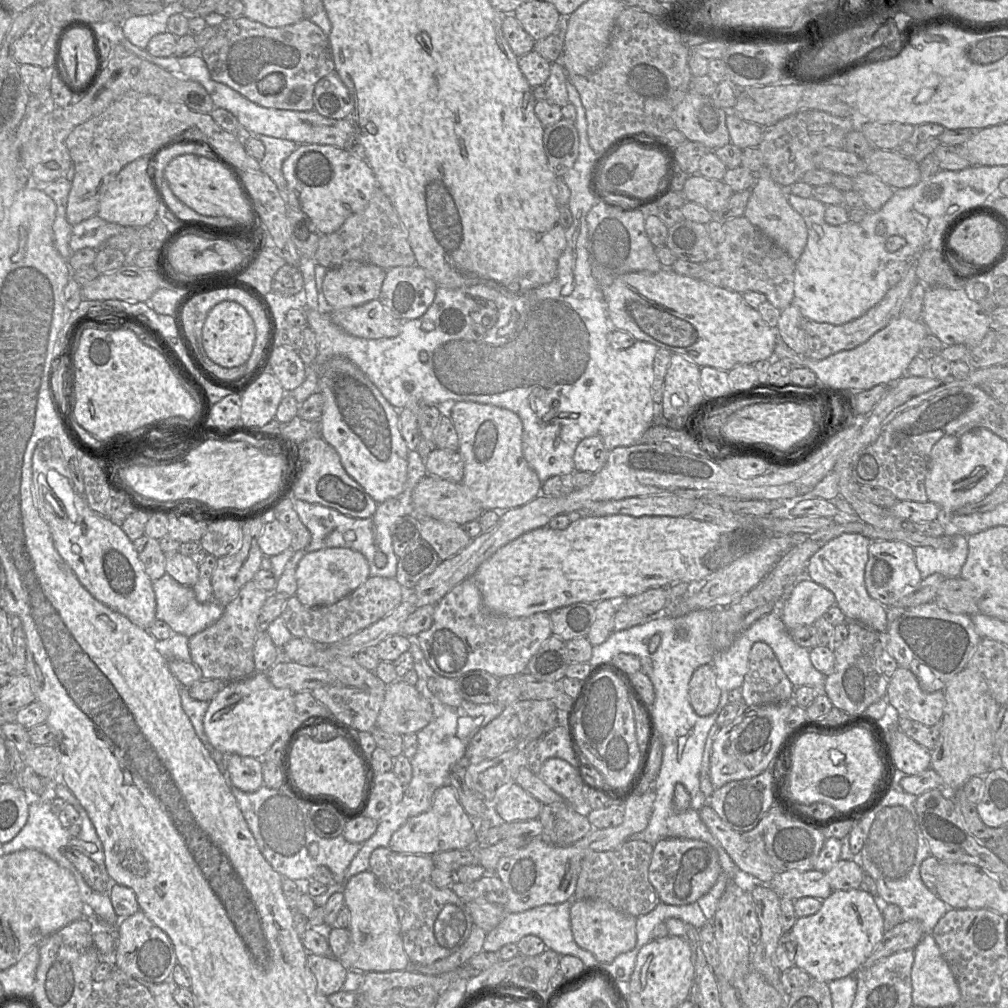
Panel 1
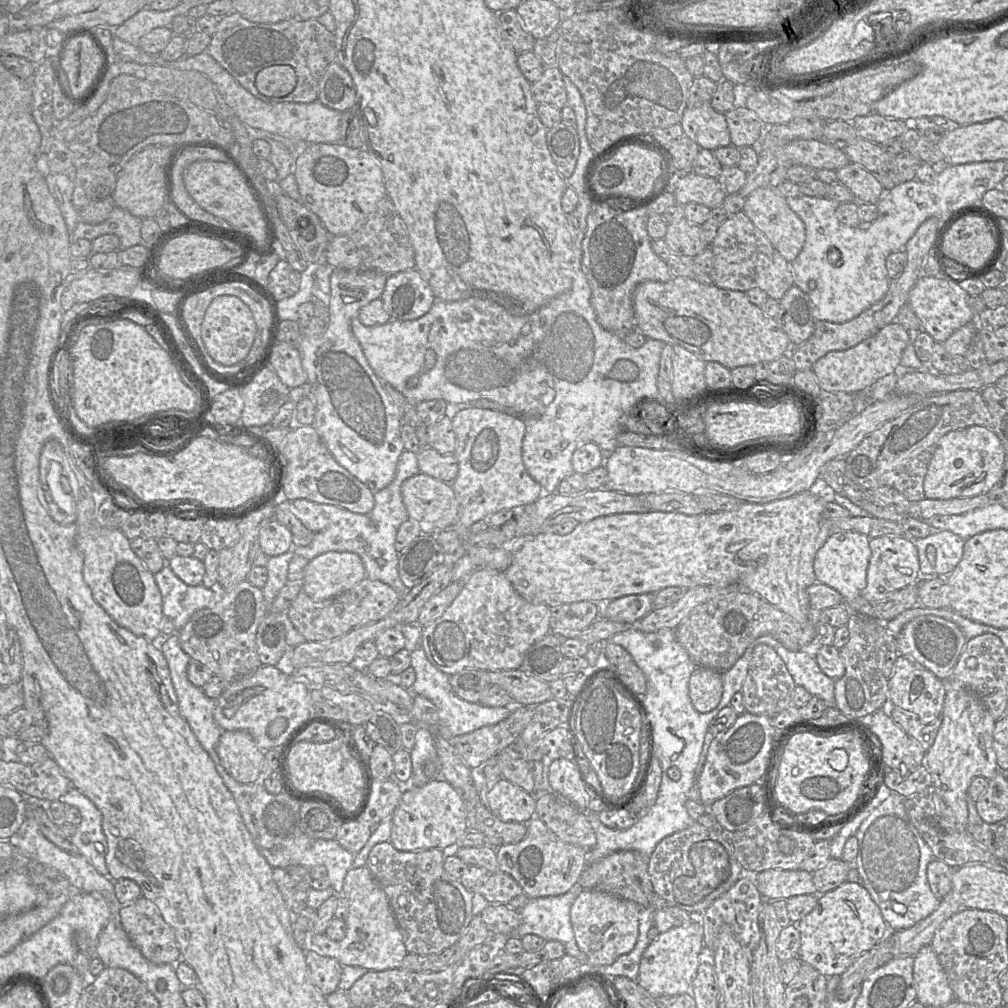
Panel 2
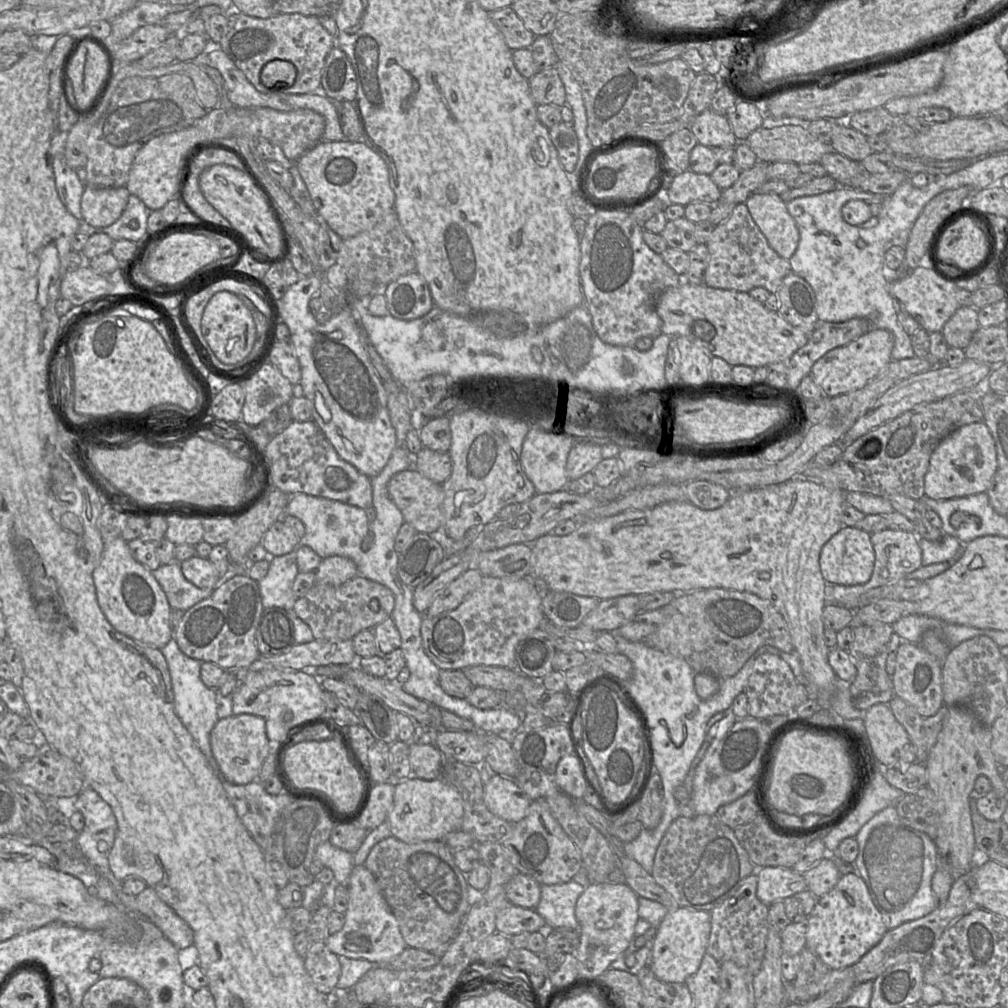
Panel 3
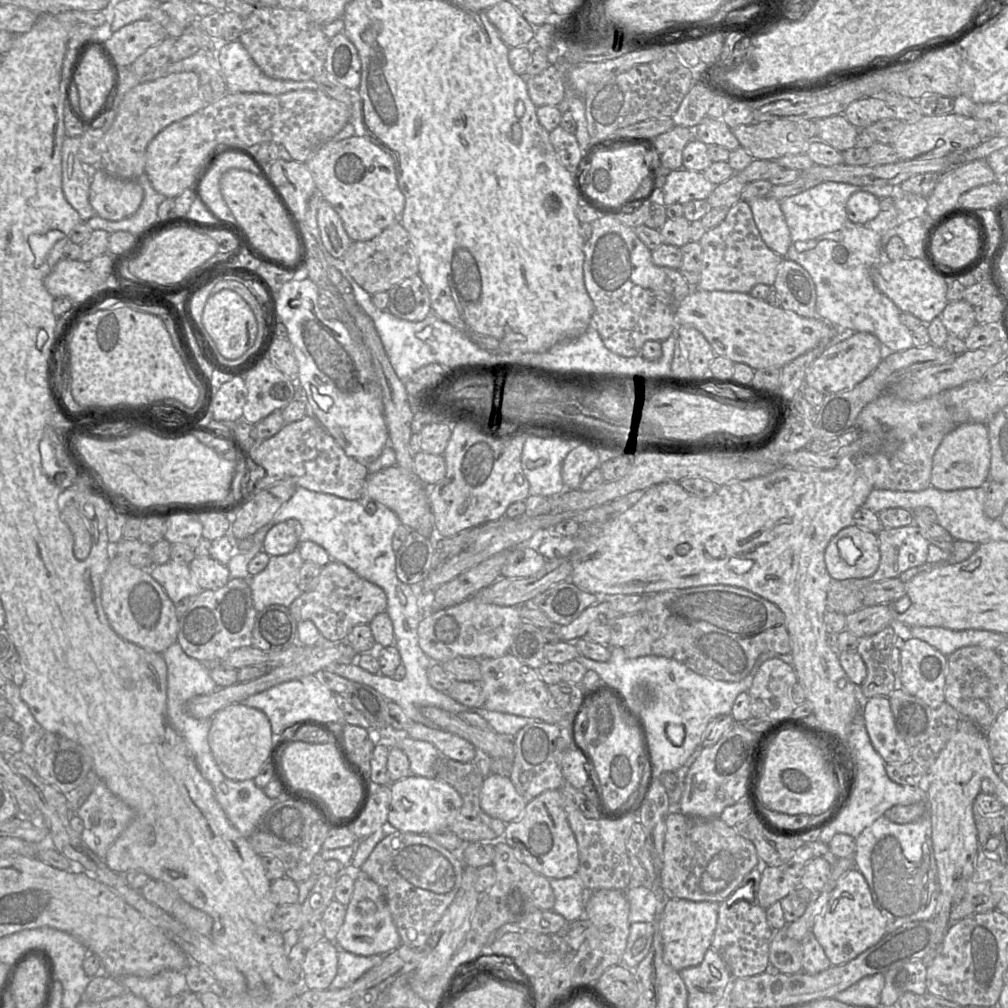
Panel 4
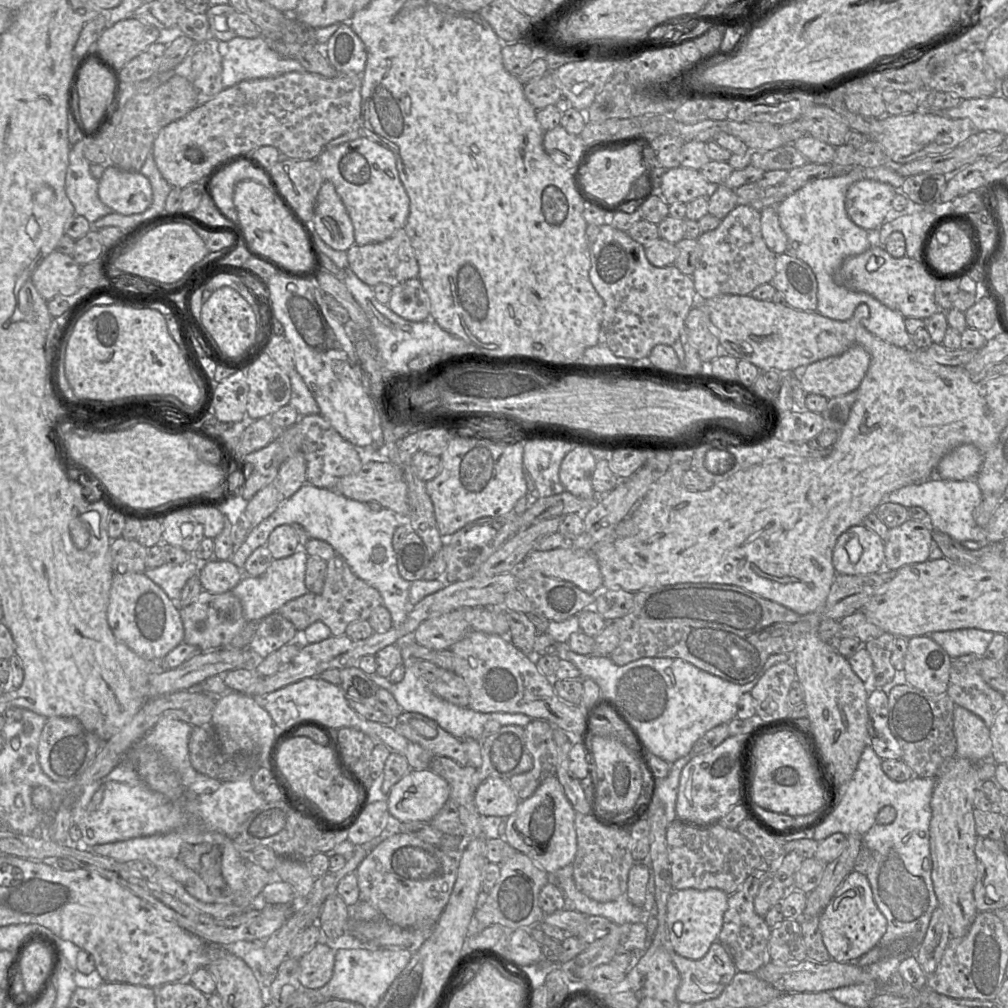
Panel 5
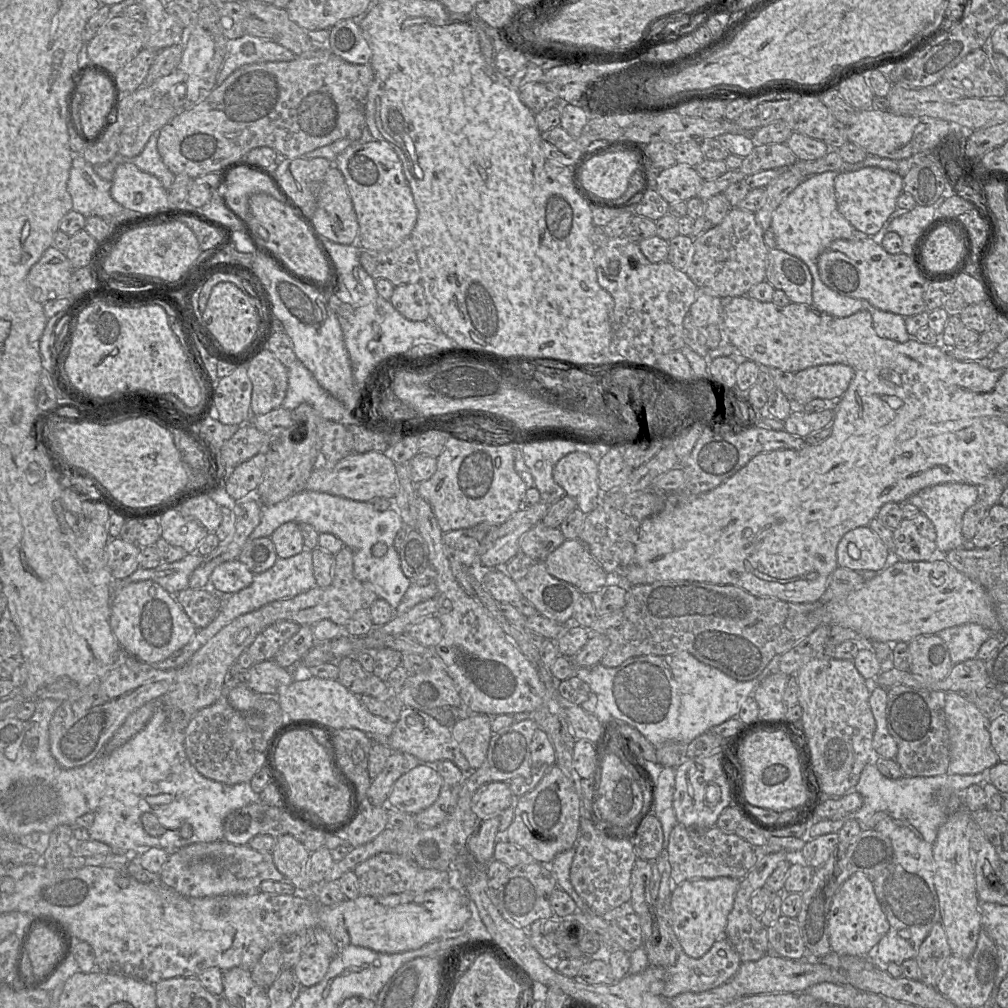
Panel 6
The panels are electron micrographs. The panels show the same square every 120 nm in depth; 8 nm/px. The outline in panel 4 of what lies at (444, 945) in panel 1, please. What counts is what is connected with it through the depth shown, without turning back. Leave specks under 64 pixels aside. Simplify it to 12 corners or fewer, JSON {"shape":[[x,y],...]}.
{"shape":[[427,834],[385,836],[360,871],[422,948],[465,864]]}

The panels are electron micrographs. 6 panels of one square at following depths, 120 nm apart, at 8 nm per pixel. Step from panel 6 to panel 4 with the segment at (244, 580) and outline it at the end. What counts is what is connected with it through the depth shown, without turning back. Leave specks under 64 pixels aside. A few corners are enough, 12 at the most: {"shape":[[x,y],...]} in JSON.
{"shape":[[209,557],[189,563],[203,590],[218,590],[231,579],[226,565]]}

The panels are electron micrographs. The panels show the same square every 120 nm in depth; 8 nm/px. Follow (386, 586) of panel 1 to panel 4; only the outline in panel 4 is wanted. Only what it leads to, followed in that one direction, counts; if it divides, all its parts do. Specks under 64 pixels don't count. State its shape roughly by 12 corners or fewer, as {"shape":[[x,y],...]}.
{"shape":[[343,563],[289,606],[322,638],[345,641],[387,606],[385,592]]}

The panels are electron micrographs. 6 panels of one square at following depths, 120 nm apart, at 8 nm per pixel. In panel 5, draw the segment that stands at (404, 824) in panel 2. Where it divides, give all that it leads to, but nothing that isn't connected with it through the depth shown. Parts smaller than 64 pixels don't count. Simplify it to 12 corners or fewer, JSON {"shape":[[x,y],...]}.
{"shape":[[410,769],[385,796],[400,822],[430,820],[450,795],[430,769]]}

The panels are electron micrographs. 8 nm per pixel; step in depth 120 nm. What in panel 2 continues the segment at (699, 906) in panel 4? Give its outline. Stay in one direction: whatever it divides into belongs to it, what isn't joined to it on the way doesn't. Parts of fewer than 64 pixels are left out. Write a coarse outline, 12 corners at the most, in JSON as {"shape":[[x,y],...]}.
{"shape":[[698,920],[660,933],[638,983],[653,997],[690,992],[705,958]]}

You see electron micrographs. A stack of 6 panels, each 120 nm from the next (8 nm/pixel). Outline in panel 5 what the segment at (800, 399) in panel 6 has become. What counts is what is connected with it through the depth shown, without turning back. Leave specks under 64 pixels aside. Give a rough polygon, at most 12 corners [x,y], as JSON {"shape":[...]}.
{"shape":[[853,345],[807,365],[806,394],[831,399],[856,391],[868,351]]}

